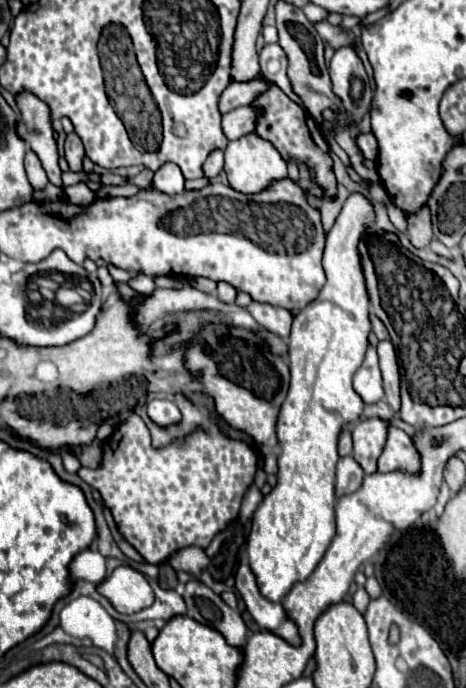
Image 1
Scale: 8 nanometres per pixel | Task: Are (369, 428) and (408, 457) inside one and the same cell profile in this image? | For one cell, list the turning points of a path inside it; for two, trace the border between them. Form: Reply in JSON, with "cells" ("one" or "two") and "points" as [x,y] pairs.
{"cells":"two","points":[[378,472],[378,458],[382,455],[382,450],[385,448],[386,436],[389,432],[389,427],[394,424]]}

